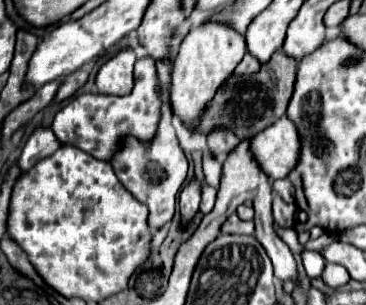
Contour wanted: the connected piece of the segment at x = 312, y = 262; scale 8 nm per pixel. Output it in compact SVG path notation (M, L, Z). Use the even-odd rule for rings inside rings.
M302 251L302 263L310 279L320 277L326 265L326 261L322 259L322 255L318 255L318 251Z

